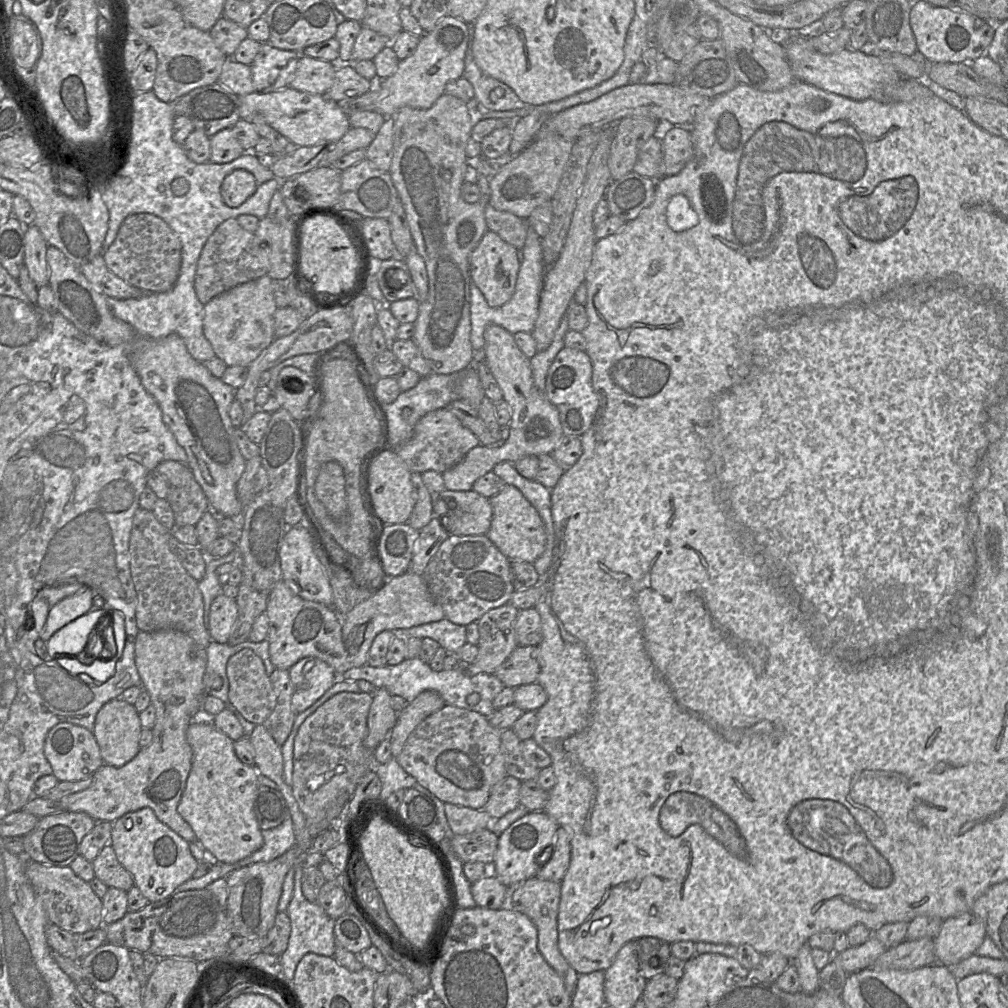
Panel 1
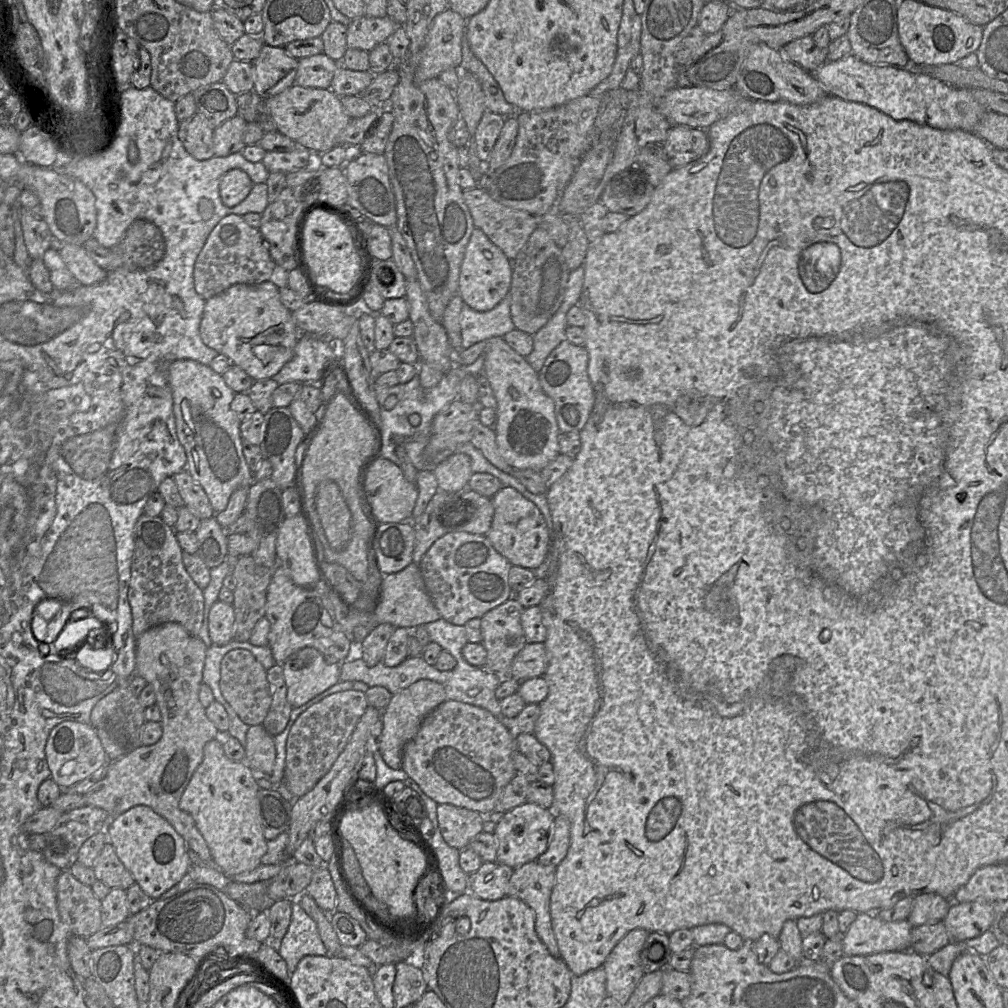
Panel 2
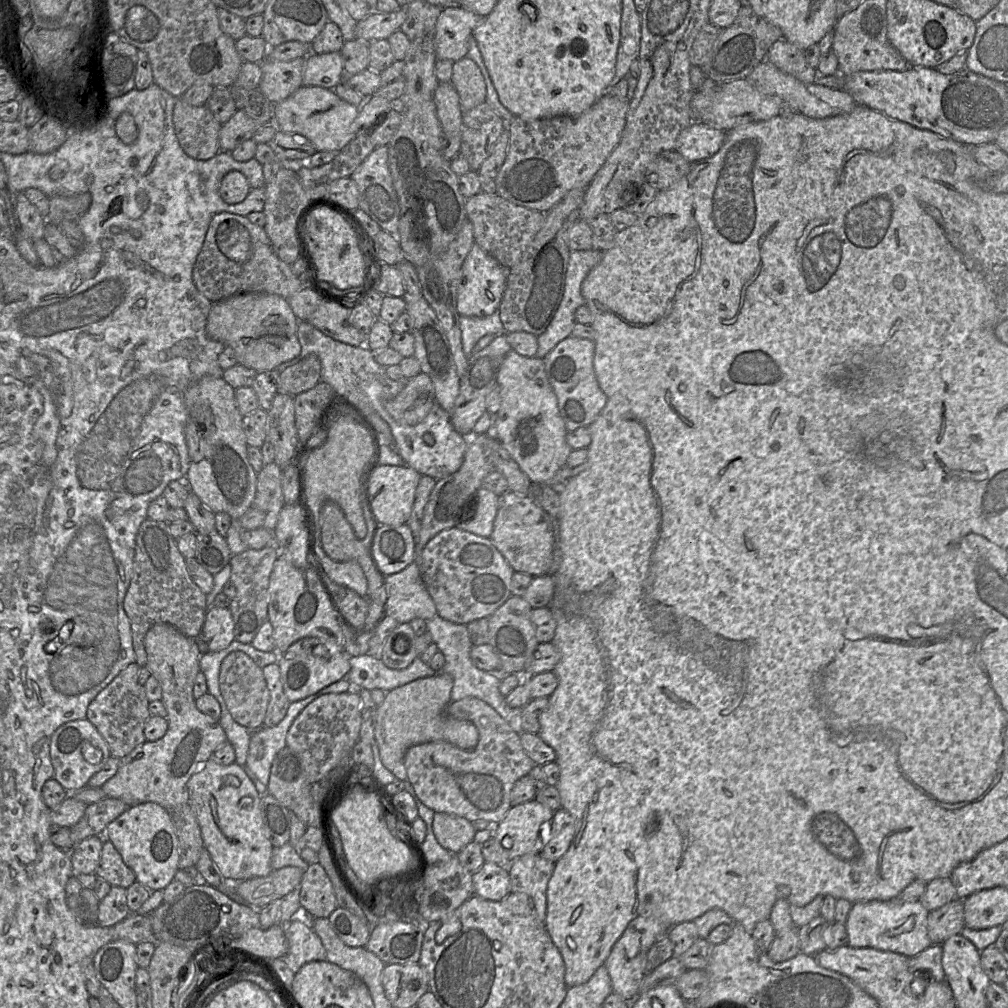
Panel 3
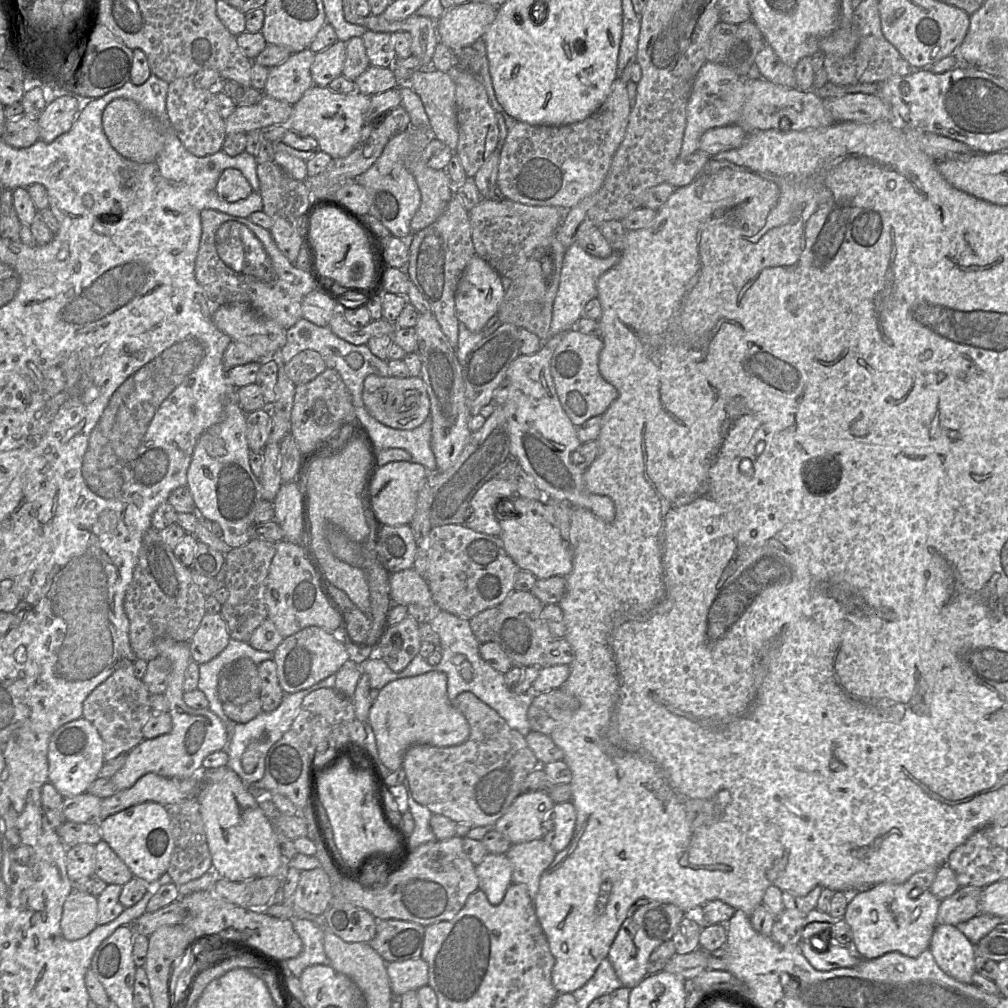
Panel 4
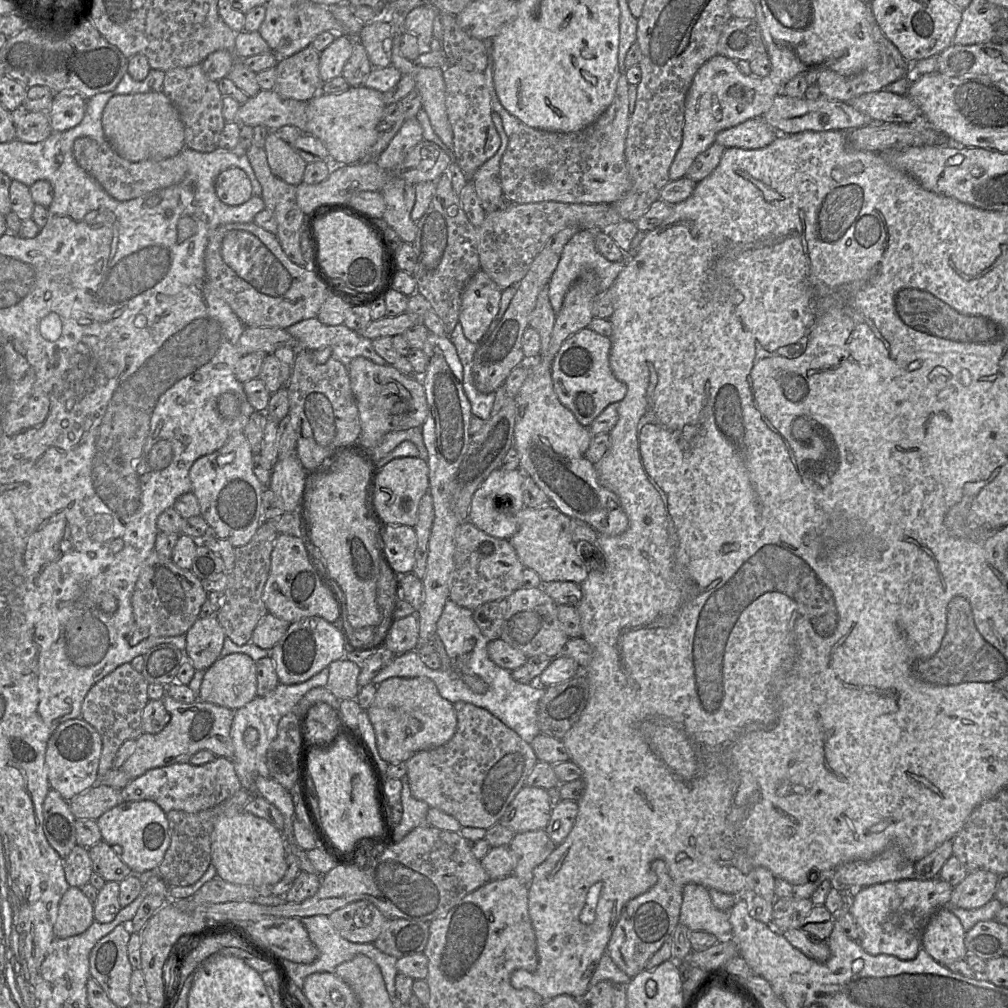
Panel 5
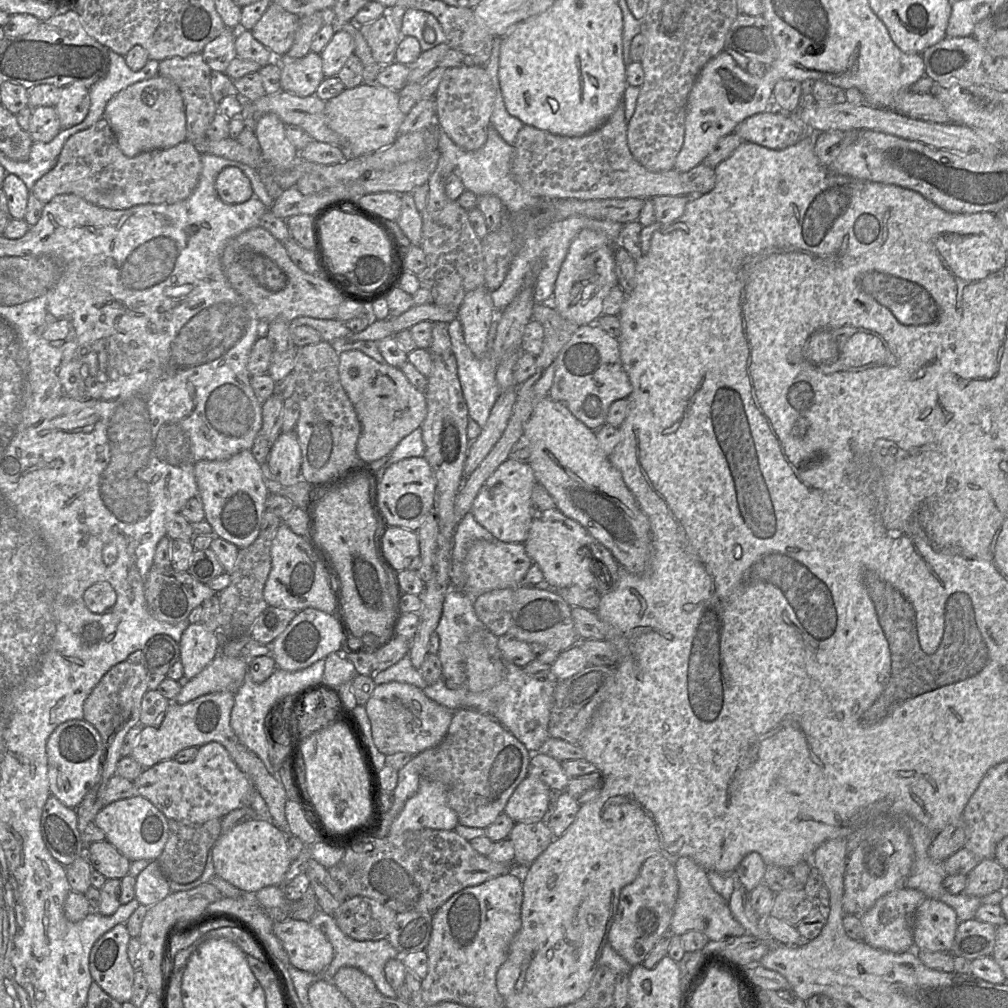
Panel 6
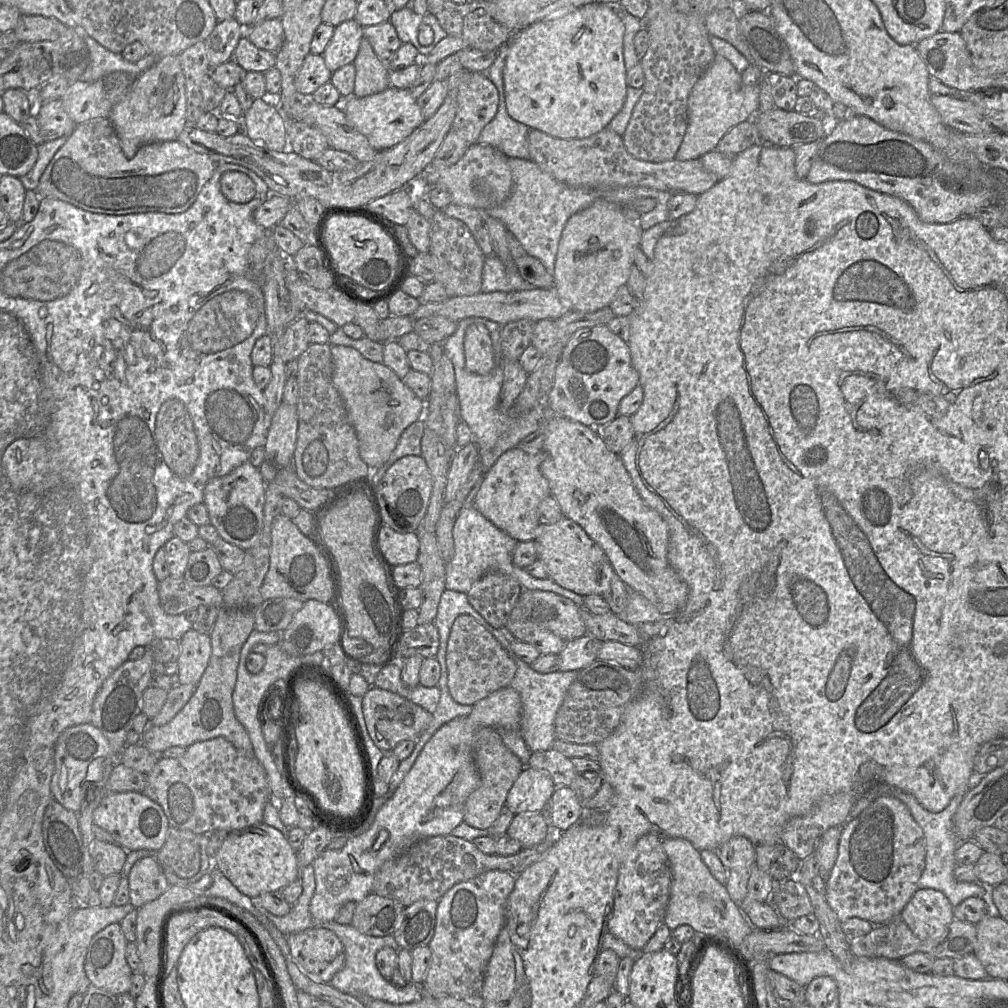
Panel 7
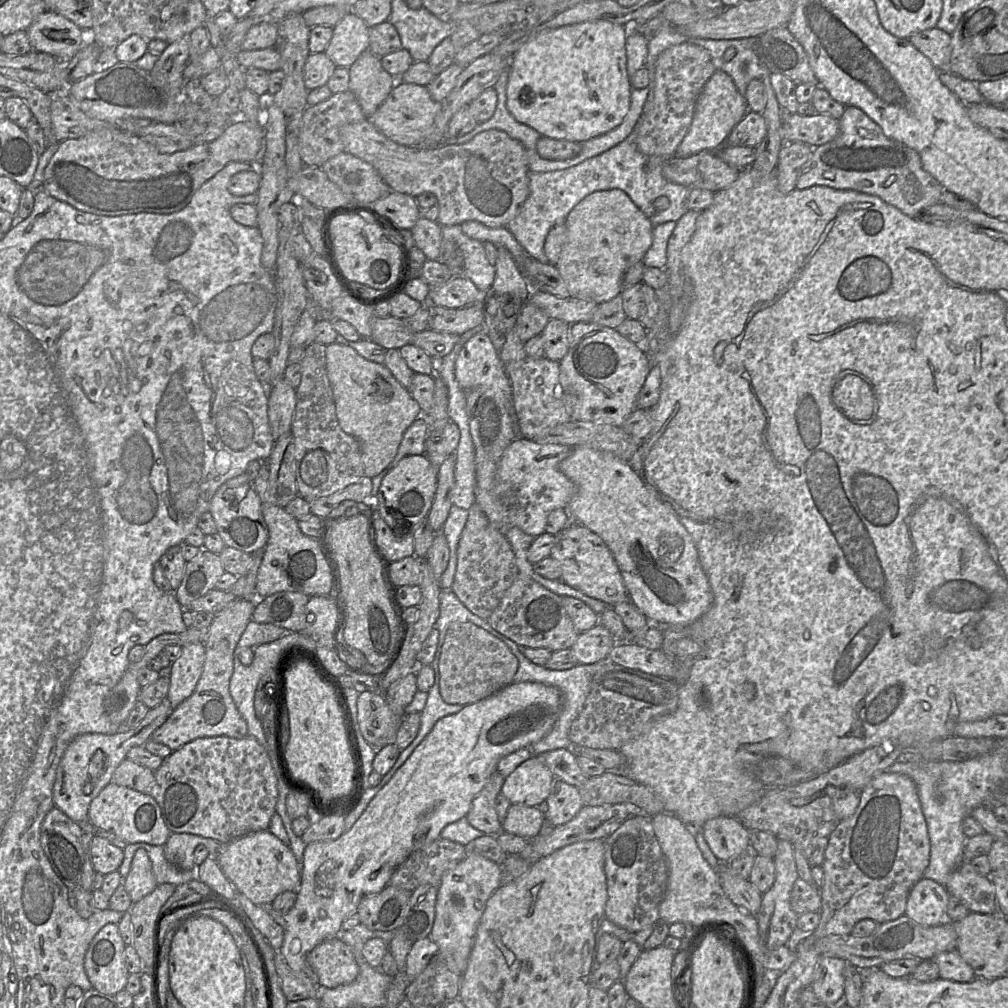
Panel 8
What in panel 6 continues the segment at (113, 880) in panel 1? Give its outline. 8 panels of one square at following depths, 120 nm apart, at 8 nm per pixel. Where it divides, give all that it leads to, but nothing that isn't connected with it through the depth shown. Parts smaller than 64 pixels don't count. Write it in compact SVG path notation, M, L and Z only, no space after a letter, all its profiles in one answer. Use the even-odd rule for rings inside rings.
M106 840L88 844L86 857L92 869L97 870L106 879L122 879L128 875L131 861Z

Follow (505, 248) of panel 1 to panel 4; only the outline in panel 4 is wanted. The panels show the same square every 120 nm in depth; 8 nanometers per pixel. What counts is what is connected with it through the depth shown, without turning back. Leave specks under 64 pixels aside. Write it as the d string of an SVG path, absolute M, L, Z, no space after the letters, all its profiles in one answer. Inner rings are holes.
M474 255L458 281L455 294L456 317L471 332L479 332L498 313L504 295L503 278L485 260Z

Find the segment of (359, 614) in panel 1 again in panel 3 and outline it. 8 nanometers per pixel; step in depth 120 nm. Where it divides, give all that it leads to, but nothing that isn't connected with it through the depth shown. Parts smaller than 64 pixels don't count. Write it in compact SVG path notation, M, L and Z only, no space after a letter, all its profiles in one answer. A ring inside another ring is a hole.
M415 561L402 571L387 575L386 590L384 616L391 616L399 623L409 623L415 618L430 620L437 615Z

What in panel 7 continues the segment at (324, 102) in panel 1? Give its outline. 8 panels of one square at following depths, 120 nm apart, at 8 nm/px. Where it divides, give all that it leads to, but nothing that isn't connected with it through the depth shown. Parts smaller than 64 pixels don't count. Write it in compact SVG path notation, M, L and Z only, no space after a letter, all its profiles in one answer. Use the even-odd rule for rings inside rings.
M389 86L380 93L363 98L344 98L340 105L351 126L363 134L376 151L399 144L425 121L417 99L413 97L410 89Z

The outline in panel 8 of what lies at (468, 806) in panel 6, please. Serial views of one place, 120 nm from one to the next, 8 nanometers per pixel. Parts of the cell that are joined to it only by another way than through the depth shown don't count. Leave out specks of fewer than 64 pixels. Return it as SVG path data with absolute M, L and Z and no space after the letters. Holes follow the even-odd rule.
M495 770L488 782L473 799L467 814L469 823L485 835L498 835L502 831L502 820L499 818L495 799L501 792L505 777Z

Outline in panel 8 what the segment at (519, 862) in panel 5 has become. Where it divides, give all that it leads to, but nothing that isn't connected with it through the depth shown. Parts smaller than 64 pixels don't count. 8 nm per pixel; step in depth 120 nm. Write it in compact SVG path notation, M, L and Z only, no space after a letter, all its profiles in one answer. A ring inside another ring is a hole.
M512 804L502 821L502 830L532 840L537 837L544 819L544 805Z

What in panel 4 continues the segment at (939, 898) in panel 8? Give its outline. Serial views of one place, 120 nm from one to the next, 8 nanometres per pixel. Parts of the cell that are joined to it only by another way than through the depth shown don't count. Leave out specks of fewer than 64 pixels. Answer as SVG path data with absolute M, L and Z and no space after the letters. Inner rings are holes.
M937 924L928 949L946 974L962 983L972 984L976 972L975 945L956 926Z

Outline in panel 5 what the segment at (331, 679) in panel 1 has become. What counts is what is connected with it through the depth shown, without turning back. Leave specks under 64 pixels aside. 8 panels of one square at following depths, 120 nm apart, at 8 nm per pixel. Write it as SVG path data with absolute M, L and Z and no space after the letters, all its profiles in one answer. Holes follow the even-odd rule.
M319 616L302 618L290 623L283 637L270 650L278 680L282 684L304 682L327 668L333 661L342 659L347 648L345 641L333 623Z

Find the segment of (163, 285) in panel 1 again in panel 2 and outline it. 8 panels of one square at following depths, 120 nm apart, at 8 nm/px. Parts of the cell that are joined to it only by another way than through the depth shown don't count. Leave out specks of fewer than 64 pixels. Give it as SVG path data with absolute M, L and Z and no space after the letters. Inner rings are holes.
M144 219L134 220L125 230L123 239L111 248L103 247L93 237L82 246L89 257L107 272L117 268L128 270L148 269L158 263L166 253L166 244L160 230Z

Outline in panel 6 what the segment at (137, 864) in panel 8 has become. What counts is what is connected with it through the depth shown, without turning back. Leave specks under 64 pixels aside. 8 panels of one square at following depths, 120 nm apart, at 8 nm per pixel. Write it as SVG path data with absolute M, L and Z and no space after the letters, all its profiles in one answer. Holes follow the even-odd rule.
M151 861L135 878L135 897L141 905L152 906L171 891L157 861Z

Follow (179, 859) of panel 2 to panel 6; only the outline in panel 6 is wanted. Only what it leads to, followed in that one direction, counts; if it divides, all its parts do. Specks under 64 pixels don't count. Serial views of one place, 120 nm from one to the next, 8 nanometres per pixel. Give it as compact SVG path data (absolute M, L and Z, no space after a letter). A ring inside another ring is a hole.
M140 795L116 800L96 814L94 822L111 843L130 861L145 859L156 861L168 839L168 819L150 801Z

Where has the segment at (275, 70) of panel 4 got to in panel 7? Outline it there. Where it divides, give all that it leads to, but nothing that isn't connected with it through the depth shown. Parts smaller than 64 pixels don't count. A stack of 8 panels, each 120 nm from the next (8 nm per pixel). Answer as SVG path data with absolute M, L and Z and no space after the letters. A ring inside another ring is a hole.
M309 53L296 75L295 88L301 97L310 97L316 89L330 82L331 77L332 72L322 55Z

